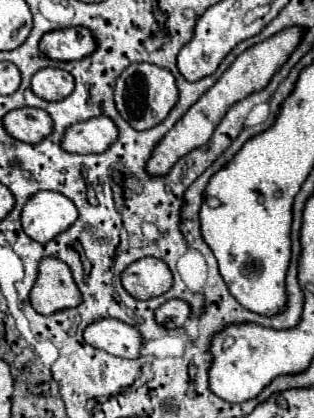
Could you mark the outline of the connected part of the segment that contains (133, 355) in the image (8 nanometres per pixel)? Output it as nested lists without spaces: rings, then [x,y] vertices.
[[[101,319],[91,323],[83,337],[89,345],[125,359],[137,359],[143,347],[139,329],[117,319]]]

